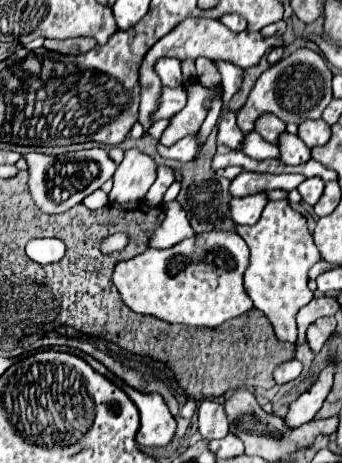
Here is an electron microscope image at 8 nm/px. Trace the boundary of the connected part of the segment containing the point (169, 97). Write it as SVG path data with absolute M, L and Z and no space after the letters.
M161 88L161 96L159 96L159 108L155 110L155 116L151 116L151 122L159 120L159 118L169 118L173 114L177 114L183 106L185 106L185 88Z

